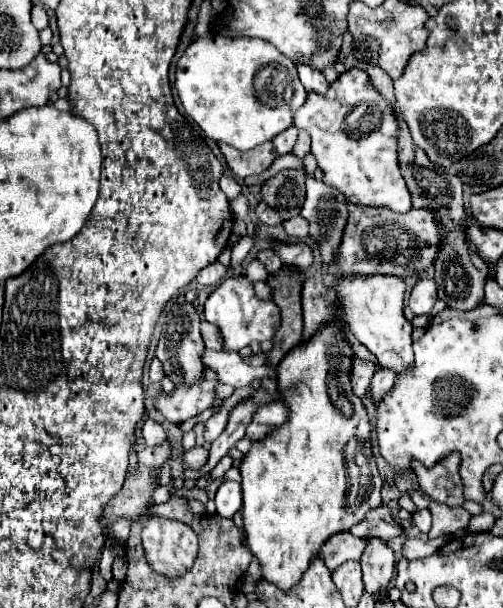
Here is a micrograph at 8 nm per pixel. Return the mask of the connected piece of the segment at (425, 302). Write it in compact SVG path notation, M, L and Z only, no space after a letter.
M419 279L409 295L409 307L415 315L427 315L437 301L437 285L433 279Z

